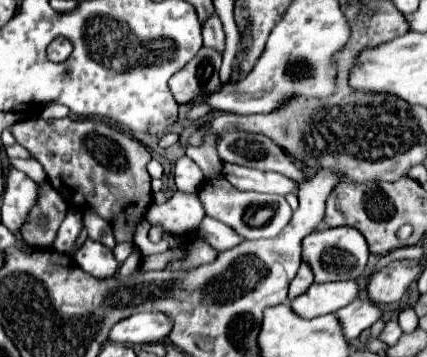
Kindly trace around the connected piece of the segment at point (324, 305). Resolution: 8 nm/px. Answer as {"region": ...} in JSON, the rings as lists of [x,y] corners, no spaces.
{"region":[[[325,282],[311,284],[307,292],[289,302],[291,310],[303,318],[333,314],[357,298],[357,282]]]}

